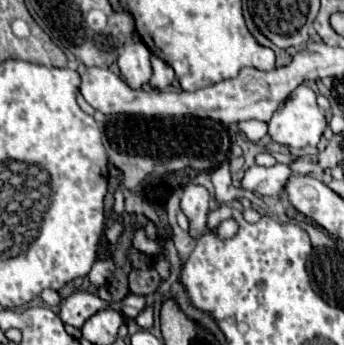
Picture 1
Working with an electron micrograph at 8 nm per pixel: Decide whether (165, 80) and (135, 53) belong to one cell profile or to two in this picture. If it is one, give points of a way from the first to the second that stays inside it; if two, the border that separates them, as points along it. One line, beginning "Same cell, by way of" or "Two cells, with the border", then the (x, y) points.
Two cells, with the border (148, 86), (150, 78), (153, 74), (153, 68), (151, 65), (151, 57), (153, 55)

